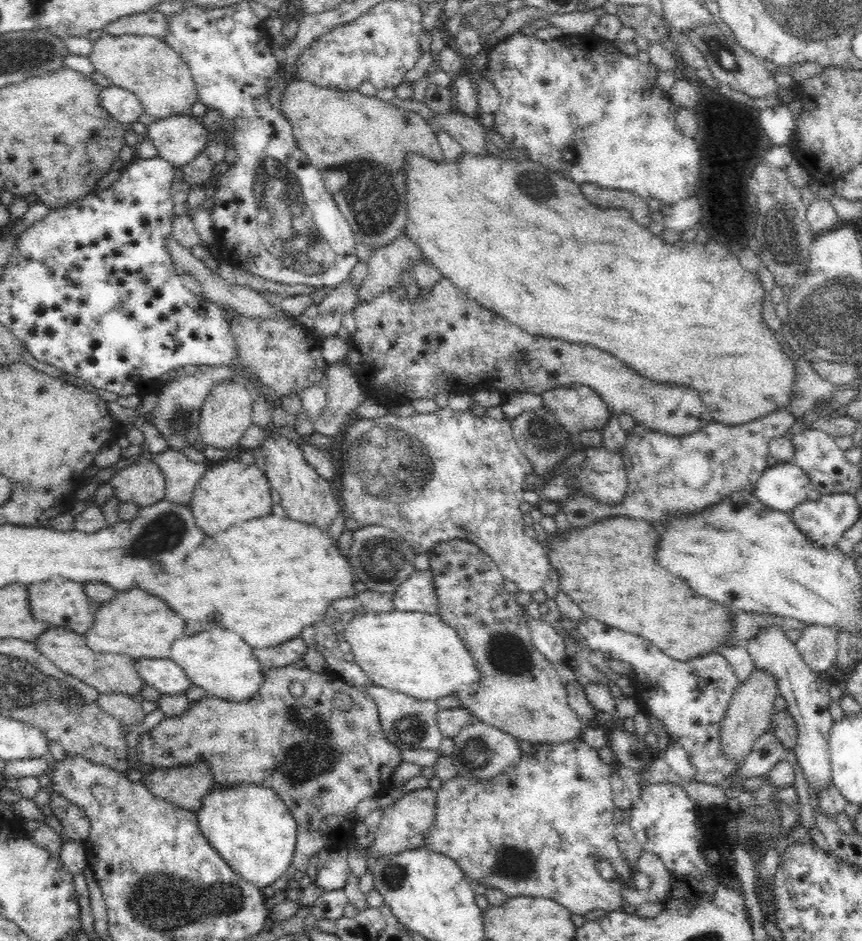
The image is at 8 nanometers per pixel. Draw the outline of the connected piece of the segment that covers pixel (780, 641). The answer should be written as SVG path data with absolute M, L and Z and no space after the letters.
M764 625L756 629L749 639L744 646L750 653L755 668L764 669L764 671L774 673L778 677L778 689L782 698L786 700L786 712L792 715L799 731L794 752L798 765L802 766L802 770L804 770L804 776L818 792L824 786L832 786L828 739L834 718L828 711L831 700L828 693L828 683L820 679L818 673L806 664L780 625Z

